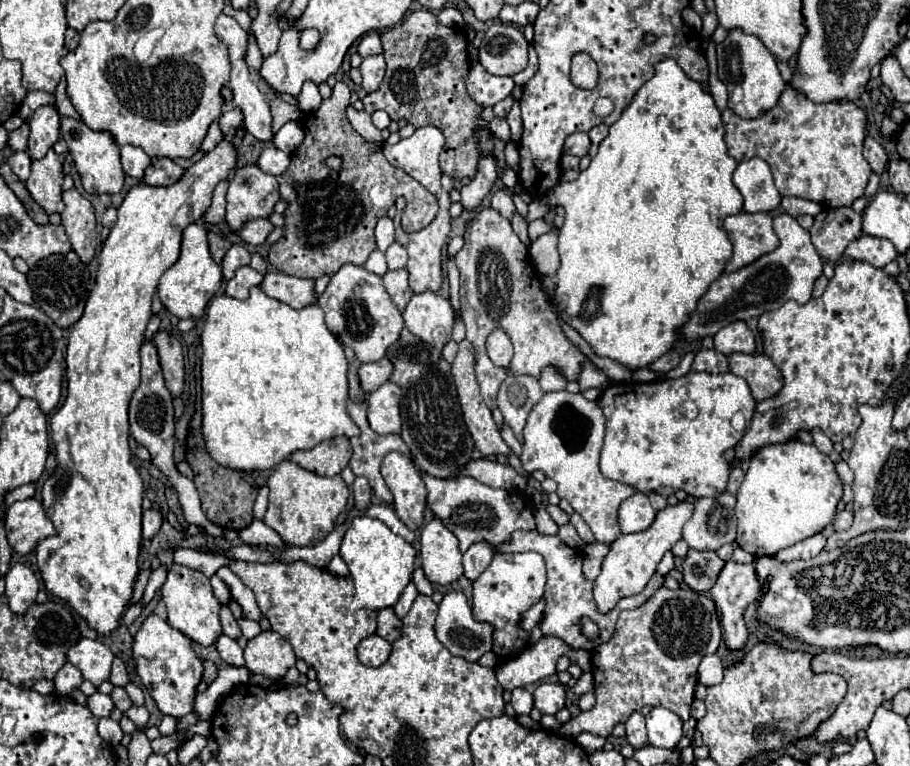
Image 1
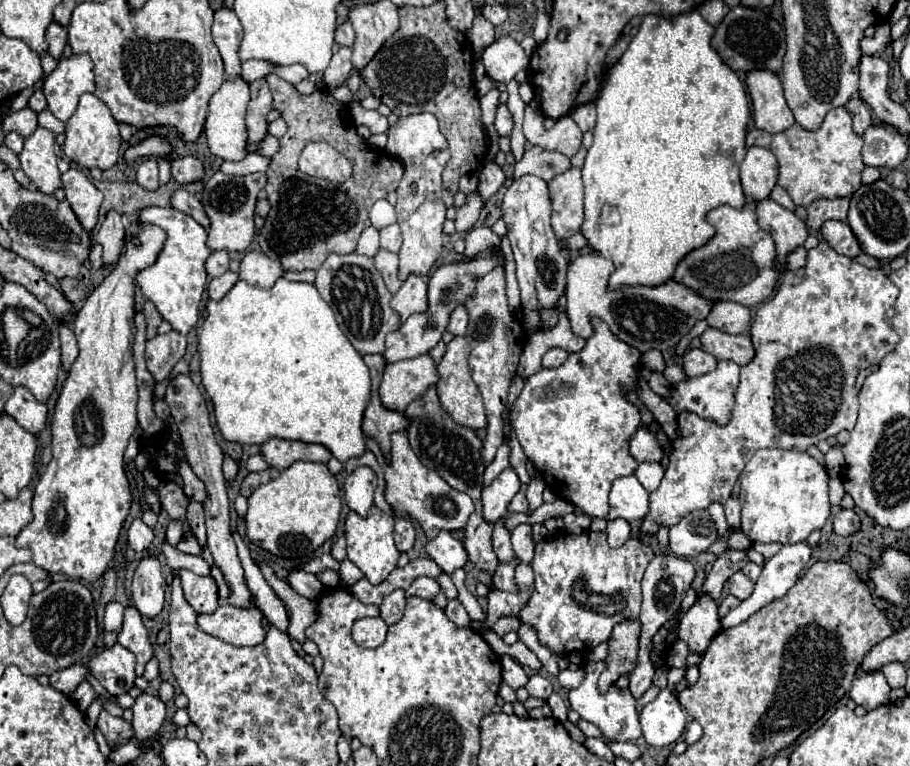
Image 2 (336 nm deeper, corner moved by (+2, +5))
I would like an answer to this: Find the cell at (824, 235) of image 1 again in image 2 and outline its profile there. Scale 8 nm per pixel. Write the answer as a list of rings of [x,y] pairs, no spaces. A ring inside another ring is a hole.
[[[833,198],[833,200],[815,200],[809,208],[807,208],[807,226],[813,232],[819,232],[823,222],[827,220],[847,220],[847,210],[849,210],[849,198]]]

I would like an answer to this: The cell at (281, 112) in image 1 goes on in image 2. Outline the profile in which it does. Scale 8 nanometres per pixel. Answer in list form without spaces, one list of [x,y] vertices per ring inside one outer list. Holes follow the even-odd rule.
[[[277,74],[265,76],[273,92],[273,108],[287,122],[289,130],[281,138],[279,152],[271,158],[267,170],[267,194],[271,210],[265,218],[265,226],[259,232],[261,250],[281,260],[285,270],[317,270],[329,254],[351,254],[355,252],[361,232],[369,226],[369,206],[389,192],[397,190],[403,178],[403,166],[391,158],[391,164],[379,164],[381,152],[373,152],[365,138],[361,138],[351,120],[351,112],[345,104],[333,100],[327,92],[317,90],[311,96],[299,94],[289,82]],[[313,140],[327,140],[331,146],[347,148],[347,158],[353,162],[353,176],[343,184],[333,184],[307,176],[299,170],[297,160],[305,144]]]

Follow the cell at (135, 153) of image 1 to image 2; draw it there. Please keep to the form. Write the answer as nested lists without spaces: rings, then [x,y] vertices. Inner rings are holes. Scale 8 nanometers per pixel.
[[[143,160],[137,166],[137,182],[147,190],[157,190],[159,188],[159,170],[157,170],[155,160]]]

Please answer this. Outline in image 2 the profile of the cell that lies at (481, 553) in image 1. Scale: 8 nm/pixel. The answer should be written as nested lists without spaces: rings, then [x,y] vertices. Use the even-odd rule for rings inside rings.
[[[505,468],[485,490],[483,490],[483,518],[487,522],[497,522],[507,516],[509,502],[519,492],[519,478],[513,468]]]

